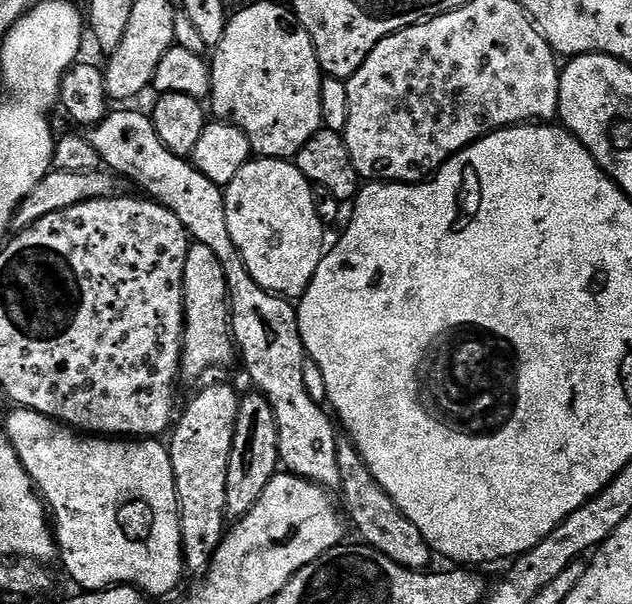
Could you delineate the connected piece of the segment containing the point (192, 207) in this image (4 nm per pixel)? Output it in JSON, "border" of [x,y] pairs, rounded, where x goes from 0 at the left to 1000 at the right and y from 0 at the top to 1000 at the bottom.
{"border":[[[174,182],[161,204],[139,212],[138,227],[171,281],[206,305],[218,303],[234,328],[256,336],[283,359],[305,402],[328,406],[328,412],[347,425],[362,480],[369,565],[378,594],[388,599],[388,614],[402,634],[399,639],[419,654],[434,680],[443,772],[456,785],[470,786],[487,800],[502,800],[516,810],[538,808],[535,709],[522,682],[509,669],[492,664],[492,651],[486,651],[479,631],[486,589],[473,551],[470,510],[451,490],[416,478],[403,459],[397,459],[359,379],[354,315],[334,300],[334,293],[321,293],[294,258],[267,250],[264,240],[252,233],[252,220],[245,220],[242,199],[231,185],[228,190],[223,184]]]}

